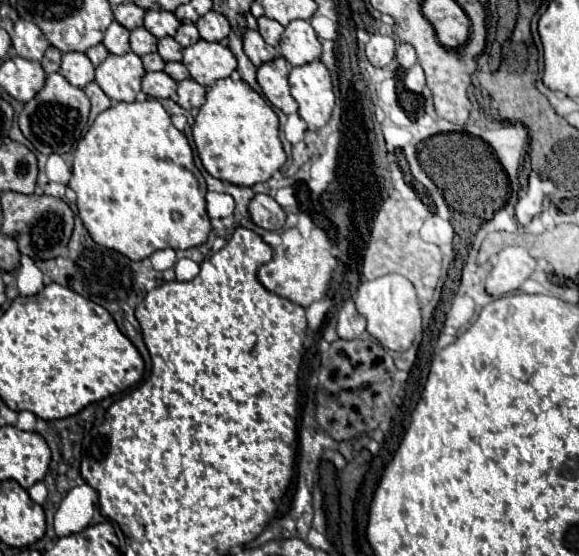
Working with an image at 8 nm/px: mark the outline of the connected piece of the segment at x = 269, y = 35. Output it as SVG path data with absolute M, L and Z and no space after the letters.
M260 17L258 19L258 33L262 35L262 39L272 45L272 47L278 47L278 41L280 41L280 35L282 35L284 27L274 21L274 19L268 19L268 17Z

